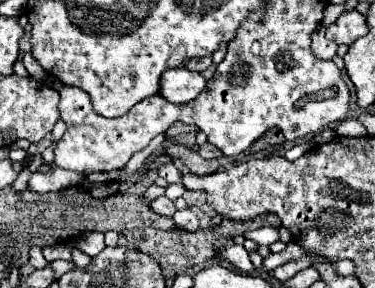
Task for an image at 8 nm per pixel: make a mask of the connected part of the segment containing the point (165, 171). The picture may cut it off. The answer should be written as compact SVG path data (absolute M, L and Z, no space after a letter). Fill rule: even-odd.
M172 161L166 163L166 165L160 165L160 167L158 167L158 175L164 177L168 183L178 183L178 181L180 181L180 177L178 177L178 169L174 167Z

